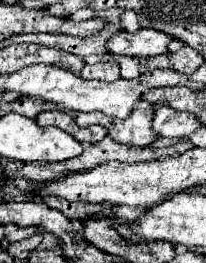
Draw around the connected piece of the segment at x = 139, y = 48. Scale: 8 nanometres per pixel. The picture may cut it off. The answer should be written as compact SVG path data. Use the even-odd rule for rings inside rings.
M139 29L135 33L119 31L107 39L105 49L113 55L133 55L133 57L151 57L167 53L169 35L155 29Z

